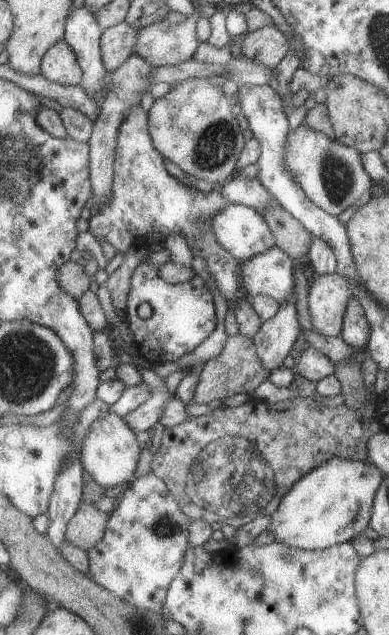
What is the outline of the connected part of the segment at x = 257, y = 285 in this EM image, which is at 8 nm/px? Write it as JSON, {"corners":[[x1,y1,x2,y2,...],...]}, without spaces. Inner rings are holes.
{"corners":[[273,246,260,255,240,262,240,284,248,297,257,294,266,295,280,305,294,294,293,263,294,261,286,253]]}

